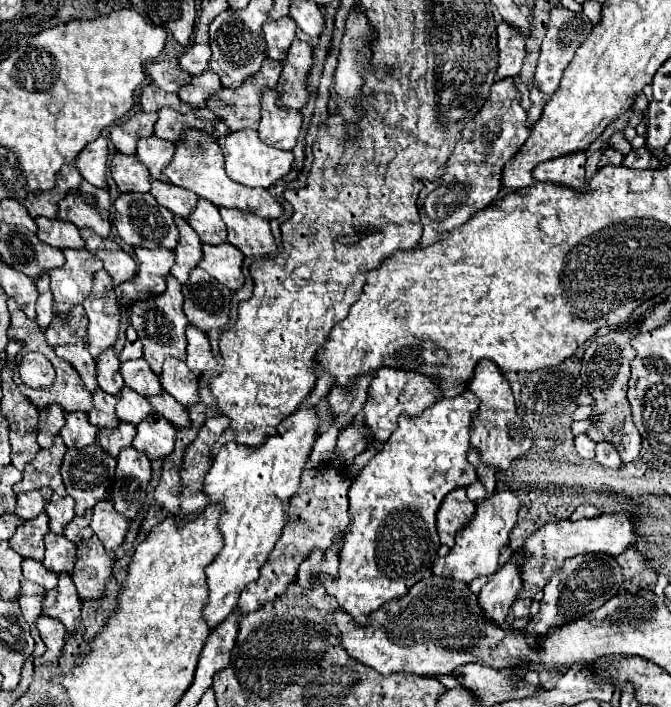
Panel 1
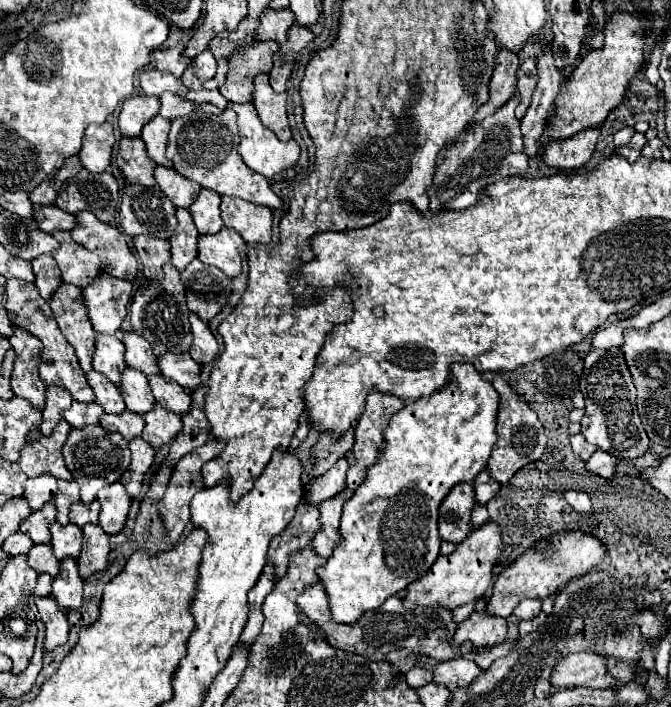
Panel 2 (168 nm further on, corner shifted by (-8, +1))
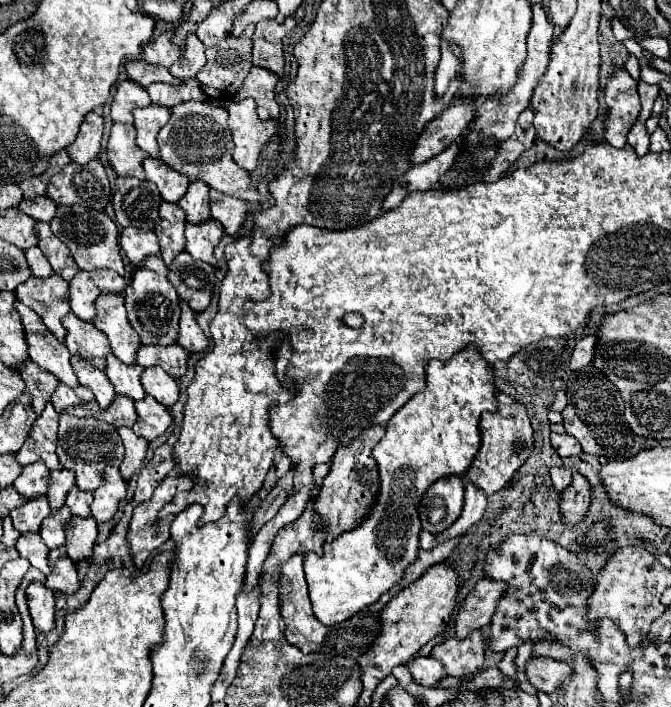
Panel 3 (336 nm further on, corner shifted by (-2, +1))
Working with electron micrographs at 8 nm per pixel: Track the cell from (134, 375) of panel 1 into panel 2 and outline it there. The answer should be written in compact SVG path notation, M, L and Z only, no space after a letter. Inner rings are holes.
M124 332L122 344L126 346L126 366L136 368L146 376L160 372L160 368L156 366L156 356L152 354L152 346L144 338L140 338L140 334Z

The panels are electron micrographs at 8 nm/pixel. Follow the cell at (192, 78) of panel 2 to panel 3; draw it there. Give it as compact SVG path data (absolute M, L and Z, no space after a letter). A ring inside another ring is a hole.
M190 34L190 38L186 40L186 46L184 46L184 52L182 52L180 60L170 66L170 74L180 78L180 80L196 78L196 74L202 70L204 64L206 64L204 44L198 40L196 34Z

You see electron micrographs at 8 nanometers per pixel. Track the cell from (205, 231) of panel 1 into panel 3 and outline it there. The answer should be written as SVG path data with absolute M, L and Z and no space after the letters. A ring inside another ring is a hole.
M194 180L188 186L186 196L178 202L180 208L186 212L186 220L190 224L200 224L210 218L210 208L208 208L208 184Z

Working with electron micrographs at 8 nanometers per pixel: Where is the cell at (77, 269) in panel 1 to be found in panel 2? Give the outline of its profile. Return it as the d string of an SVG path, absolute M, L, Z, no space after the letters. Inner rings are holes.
M54 230L50 234L60 242L54 258L62 272L62 280L66 284L74 284L78 288L88 286L88 282L92 282L100 274L100 262L96 258L96 254L90 254L80 244L76 244L72 240L70 232Z

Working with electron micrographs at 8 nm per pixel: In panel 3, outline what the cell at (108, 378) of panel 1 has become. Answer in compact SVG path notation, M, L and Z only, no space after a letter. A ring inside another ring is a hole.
M72 312L64 318L64 328L68 330L66 348L70 350L70 354L82 356L100 370L106 370L106 356L112 354L106 334L102 334L102 330L98 330L96 326L82 322Z

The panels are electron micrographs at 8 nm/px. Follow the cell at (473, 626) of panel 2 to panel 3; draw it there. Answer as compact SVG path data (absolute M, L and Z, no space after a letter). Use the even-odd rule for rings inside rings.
M474 630L464 640L448 636L442 644L432 650L432 658L440 660L448 676L466 676L484 664L486 634Z

